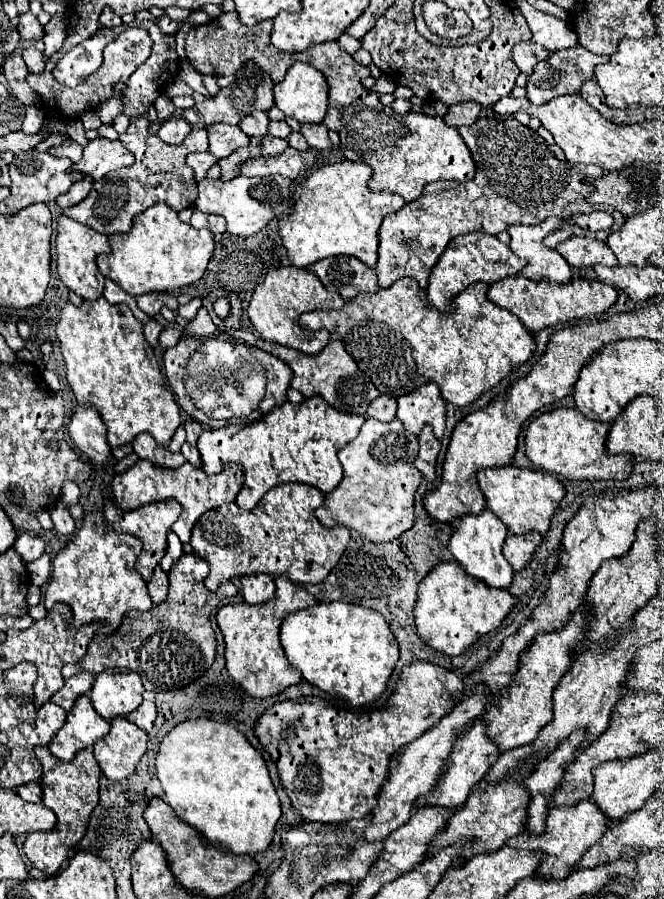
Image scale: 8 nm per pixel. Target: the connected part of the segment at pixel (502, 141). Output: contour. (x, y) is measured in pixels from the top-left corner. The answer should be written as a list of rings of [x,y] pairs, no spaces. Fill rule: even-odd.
[[[479,118],[471,126],[461,126],[459,132],[477,164],[475,178],[471,182],[431,182],[415,202],[405,204],[397,214],[385,216],[379,230],[379,260],[375,268],[381,288],[389,288],[397,280],[411,276],[419,282],[419,288],[425,290],[431,268],[445,252],[449,240],[459,234],[481,230],[495,236],[511,224],[537,224],[547,216],[569,218],[575,212],[593,212],[601,208],[599,204],[589,204],[587,196],[593,194],[595,180],[603,176],[603,170],[597,166],[569,164],[557,144],[547,144],[535,130],[523,126],[515,118]]]

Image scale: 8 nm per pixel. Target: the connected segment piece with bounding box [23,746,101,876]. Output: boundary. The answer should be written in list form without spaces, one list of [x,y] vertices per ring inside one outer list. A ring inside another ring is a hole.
[[[37,746],[35,756],[41,764],[41,782],[39,782],[41,790],[43,790],[43,794],[41,794],[43,800],[41,802],[57,814],[57,824],[51,832],[29,834],[25,844],[23,844],[23,850],[25,850],[25,856],[29,858],[29,862],[35,868],[43,870],[47,876],[53,876],[55,872],[61,870],[63,862],[69,856],[69,850],[85,836],[89,816],[91,816],[93,808],[99,802],[99,776],[101,776],[101,770],[99,770],[99,764],[97,764],[93,752],[89,752],[89,750],[77,752],[77,756],[71,762],[57,760],[49,752],[47,746]]]

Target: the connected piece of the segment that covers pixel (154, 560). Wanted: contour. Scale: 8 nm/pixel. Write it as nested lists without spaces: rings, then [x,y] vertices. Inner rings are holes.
[[[105,498],[105,506],[103,506],[103,516],[105,520],[111,524],[111,528],[115,532],[125,532],[125,534],[135,534],[141,542],[143,542],[143,550],[139,554],[139,560],[135,564],[137,572],[141,574],[141,578],[145,582],[149,582],[149,576],[153,576],[153,568],[159,564],[159,560],[163,558],[165,554],[165,548],[167,548],[167,532],[171,530],[173,522],[179,518],[181,514],[181,506],[177,500],[165,500],[165,502],[155,502],[155,504],[149,504],[149,506],[141,506],[141,508],[135,508],[135,510],[121,510],[117,508],[115,502],[111,502],[111,498]]]

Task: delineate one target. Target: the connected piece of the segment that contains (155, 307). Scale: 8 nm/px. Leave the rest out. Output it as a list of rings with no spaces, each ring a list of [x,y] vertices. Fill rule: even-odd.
[[[149,292],[137,298],[137,306],[139,310],[143,310],[147,316],[157,316],[161,312],[161,308],[171,308],[177,310],[177,298],[169,292]]]

